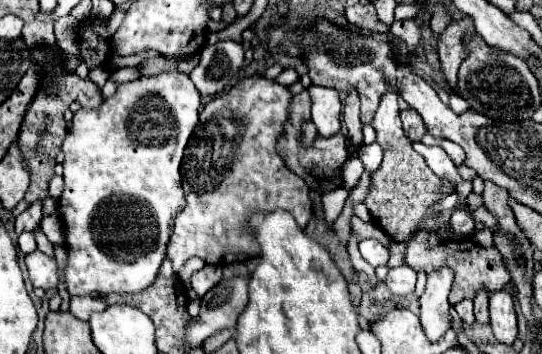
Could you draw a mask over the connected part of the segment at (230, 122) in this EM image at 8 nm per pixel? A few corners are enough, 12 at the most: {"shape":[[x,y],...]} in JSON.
{"shape":[[235,82],[199,114],[187,206],[167,246],[227,266],[259,254],[243,222],[313,206],[277,154],[291,92]]}

